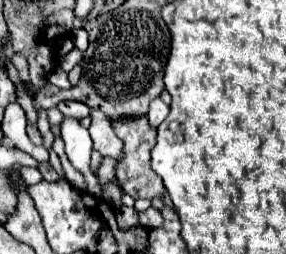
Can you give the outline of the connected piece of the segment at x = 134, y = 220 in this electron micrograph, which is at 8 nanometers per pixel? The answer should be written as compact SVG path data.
M120 206L118 210L116 210L116 220L118 220L118 224L124 228L128 228L128 226L134 226L134 224L140 224L138 222L138 216L136 216L136 212L134 212L134 208L128 208L128 206Z

